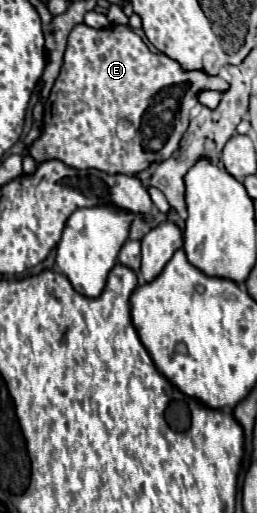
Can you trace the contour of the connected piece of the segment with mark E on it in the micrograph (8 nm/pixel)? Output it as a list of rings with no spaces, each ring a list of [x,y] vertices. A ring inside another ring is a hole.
[[[79,23],[69,33],[65,61],[51,89],[51,95],[45,101],[43,131],[31,147],[31,155],[37,163],[45,159],[59,159],[77,169],[93,167],[105,173],[137,175],[149,165],[165,161],[177,151],[179,141],[189,127],[189,111],[193,109],[193,101],[197,101],[197,95],[203,89],[225,91],[227,81],[201,73],[197,69],[185,71],[171,57],[165,57],[163,53],[151,53],[143,39],[133,33],[129,25],[109,25],[105,29],[93,29],[85,23]],[[119,119],[127,119],[135,125],[137,133],[131,141],[121,141],[115,135]]]

